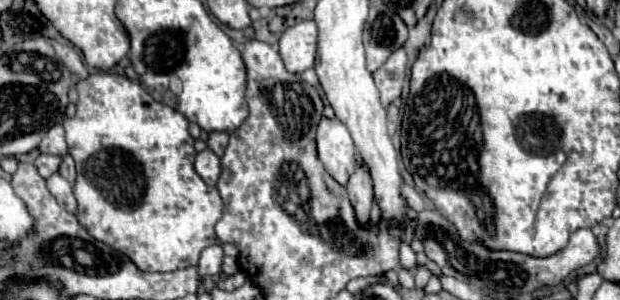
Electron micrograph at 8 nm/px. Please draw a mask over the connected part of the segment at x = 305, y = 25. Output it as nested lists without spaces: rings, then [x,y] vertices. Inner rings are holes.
[[[302,21],[288,27],[280,41],[278,51],[290,73],[302,73],[314,65],[314,47],[316,47],[316,23]]]

